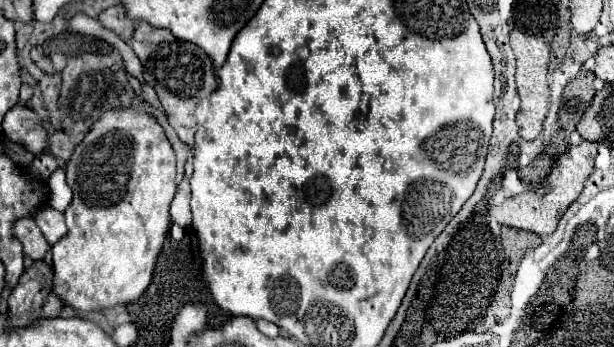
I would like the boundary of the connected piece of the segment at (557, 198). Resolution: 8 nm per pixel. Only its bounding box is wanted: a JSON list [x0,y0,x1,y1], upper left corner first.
[492,140,598,234]

